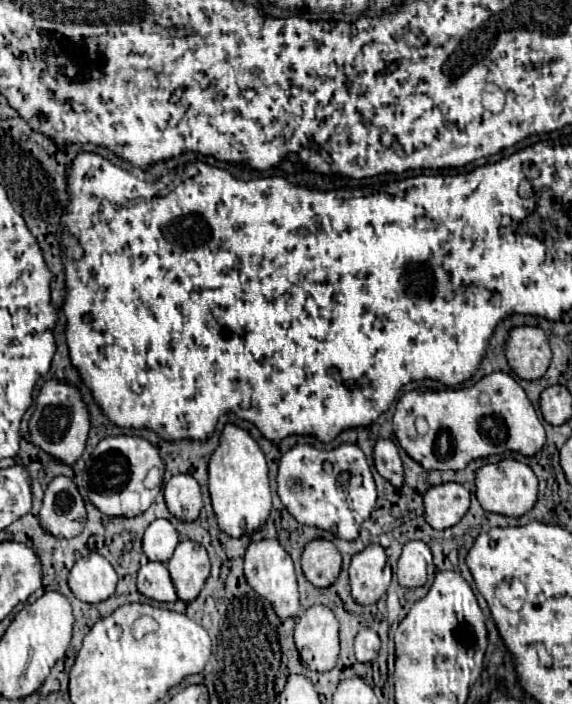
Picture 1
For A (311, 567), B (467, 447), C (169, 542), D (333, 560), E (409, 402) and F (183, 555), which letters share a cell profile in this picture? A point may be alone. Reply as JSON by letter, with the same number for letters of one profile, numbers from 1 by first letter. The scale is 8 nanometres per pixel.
{"A":1,"B":2,"C":3,"D":1,"E":2,"F":4}

